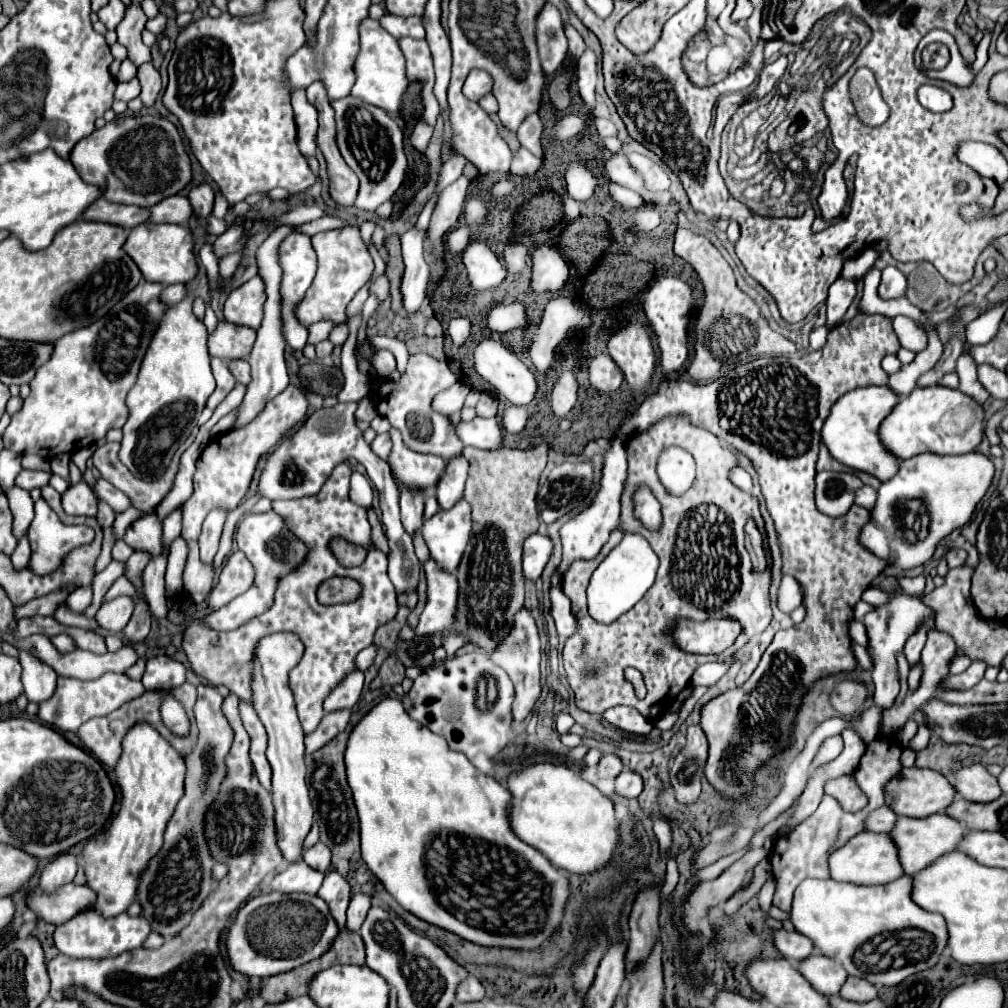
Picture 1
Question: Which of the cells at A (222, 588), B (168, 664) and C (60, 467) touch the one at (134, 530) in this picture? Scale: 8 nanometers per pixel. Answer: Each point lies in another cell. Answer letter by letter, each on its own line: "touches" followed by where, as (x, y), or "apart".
A: apart
B: apart
C: apart

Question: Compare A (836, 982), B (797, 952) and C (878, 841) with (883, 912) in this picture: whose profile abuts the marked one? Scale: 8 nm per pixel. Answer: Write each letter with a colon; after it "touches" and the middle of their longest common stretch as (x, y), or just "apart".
A: touches (836, 960)
B: touches (809, 939)
C: touches (865, 884)

